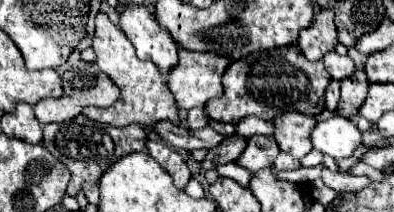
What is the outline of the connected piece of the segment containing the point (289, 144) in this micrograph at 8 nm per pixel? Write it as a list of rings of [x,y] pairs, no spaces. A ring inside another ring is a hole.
[[[289,112],[275,118],[273,122],[275,122],[275,140],[283,152],[291,154],[297,160],[301,160],[305,154],[311,152],[313,144],[309,140],[309,132],[317,126],[315,118]]]

